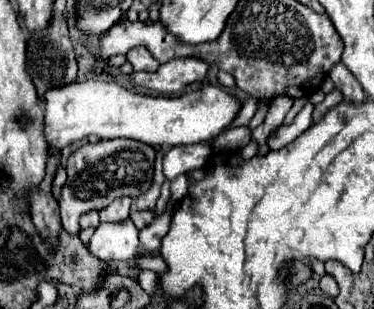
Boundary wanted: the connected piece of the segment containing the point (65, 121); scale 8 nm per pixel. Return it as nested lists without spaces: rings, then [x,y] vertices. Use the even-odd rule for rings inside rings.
[[[89,79],[83,83],[71,83],[67,85],[67,89],[53,89],[51,93],[47,93],[45,97],[45,137],[47,137],[49,149],[63,149],[89,135],[97,135],[99,139],[127,137],[127,139],[143,141],[147,145],[175,147],[175,145],[201,143],[201,141],[215,139],[223,129],[227,129],[235,121],[241,107],[243,103],[239,101],[239,97],[219,85],[205,85],[199,91],[191,91],[181,97],[151,97],[151,95],[139,95],[139,93],[127,91],[125,87],[117,83]]]

